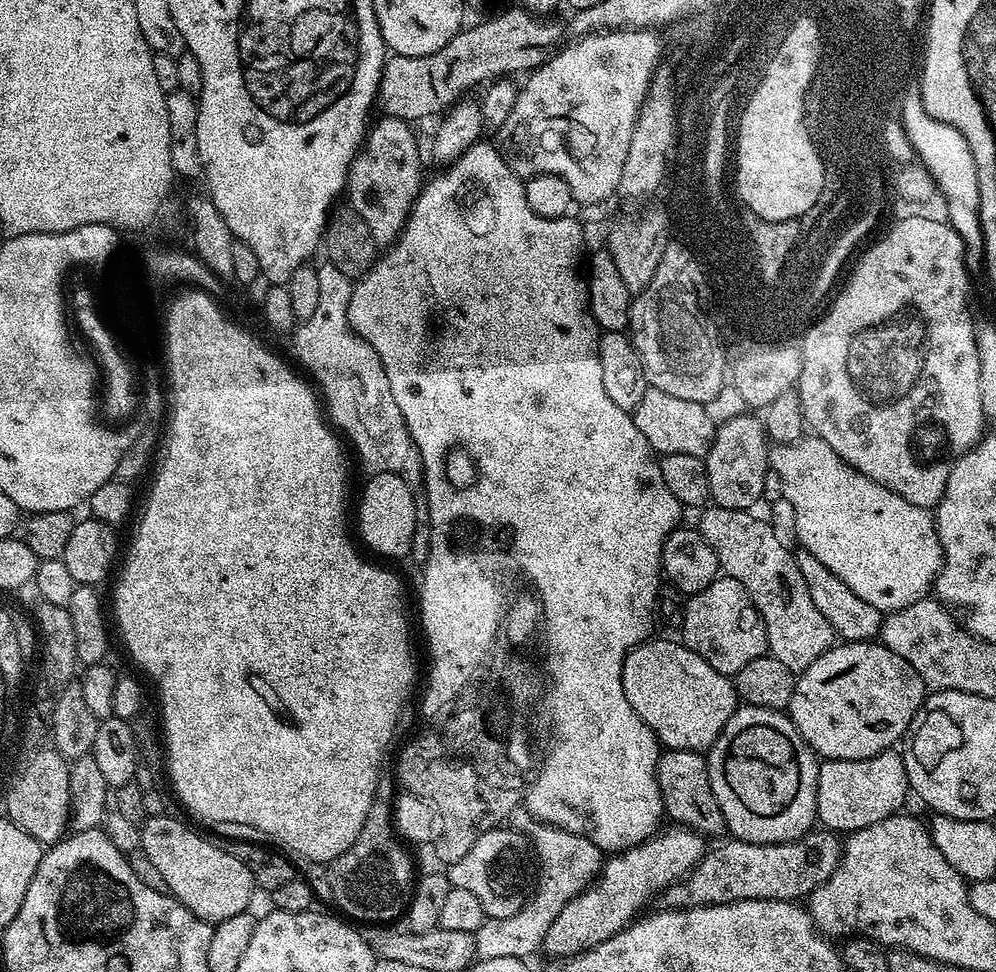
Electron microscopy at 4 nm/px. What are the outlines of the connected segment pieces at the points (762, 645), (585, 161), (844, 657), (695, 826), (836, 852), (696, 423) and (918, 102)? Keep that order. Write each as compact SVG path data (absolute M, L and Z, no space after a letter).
M718 578L713 584L706 586L706 590L687 597L683 632L684 645L710 662L714 670L729 678L735 677L736 672L746 666L746 662L754 662L754 658L768 652L766 626L744 587L731 578Z
M625 28L623 30L613 30L611 32L595 32L593 36L581 36L571 41L564 49L553 51L548 59L538 68L533 68L527 73L528 80L519 85L519 92L512 109L508 110L508 117L502 122L498 131L498 147L504 161L512 167L513 172L521 178L529 178L538 175L558 175L562 177L569 190L572 192L573 201L581 205L599 204L607 201L616 184L616 179L620 175L620 165L630 150L631 135L634 134L636 120L639 118L642 98L644 97L645 80L648 80L648 73L652 71L652 63L656 60L656 40L652 39L648 28Z
M866 640L833 643L831 648L827 648L817 660L810 662L810 666L796 676L796 685L794 686L794 694L790 698L786 709L787 715L791 716L794 726L798 730L798 734L802 734L802 738L812 747L817 757L824 760L865 760L871 756L876 756L879 752L889 751L893 747L892 744L901 739L907 732L910 722L914 718L914 714L920 709L920 705L924 702L926 695L926 685L921 678L917 676L914 666L910 666L910 662L906 662L906 658L898 658L898 654L894 654L894 650L887 643L869 642Z
M677 748L661 751L660 760L656 763L656 777L669 821L691 828L705 838L725 835L724 815L718 806L718 798L714 798L714 790L710 786L708 761L701 753Z
M813 830L807 832L801 840L791 840L781 844L751 844L745 840L729 839L729 844L720 844L716 849L705 851L704 856L692 867L691 872L682 880L668 885L659 893L665 909L701 908L706 904L733 904L736 900L791 900L803 901L813 892L834 870L840 861L842 840L831 830Z
M649 387L642 394L642 402L633 408L632 426L646 438L649 449L656 454L690 454L699 457L708 455L712 439L716 436L717 425L712 422L703 404L674 398L663 390Z
M916 80L909 81L907 86L906 106L903 107L903 127L919 163L930 173L943 198L952 196L952 200L972 200L972 204L980 204L977 167L974 166L973 152L956 127L934 119L925 110L920 84Z

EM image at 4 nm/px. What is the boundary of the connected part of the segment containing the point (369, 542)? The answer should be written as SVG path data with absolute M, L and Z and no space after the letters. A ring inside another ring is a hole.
M377 472L367 477L360 492L360 505L354 512L354 524L360 527L360 536L372 552L380 556L405 556L412 551L412 539L418 527L416 521L417 497L406 486L398 472Z

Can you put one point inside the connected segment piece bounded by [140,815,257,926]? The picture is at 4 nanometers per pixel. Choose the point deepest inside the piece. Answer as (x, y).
(208, 880)

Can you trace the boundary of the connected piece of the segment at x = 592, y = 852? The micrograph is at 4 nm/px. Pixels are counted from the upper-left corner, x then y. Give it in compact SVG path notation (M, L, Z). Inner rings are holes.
M533 824L532 829L527 829L526 835L538 861L538 875L534 880L530 903L525 907L522 918L515 921L516 932L520 936L516 936L514 942L506 944L502 937L494 937L486 950L488 956L516 956L516 944L525 954L531 953L532 948L539 949L550 922L558 918L562 906L566 906L566 902L570 902L583 892L601 870L602 853L598 846L594 846L594 842L561 828L553 828L550 824Z

